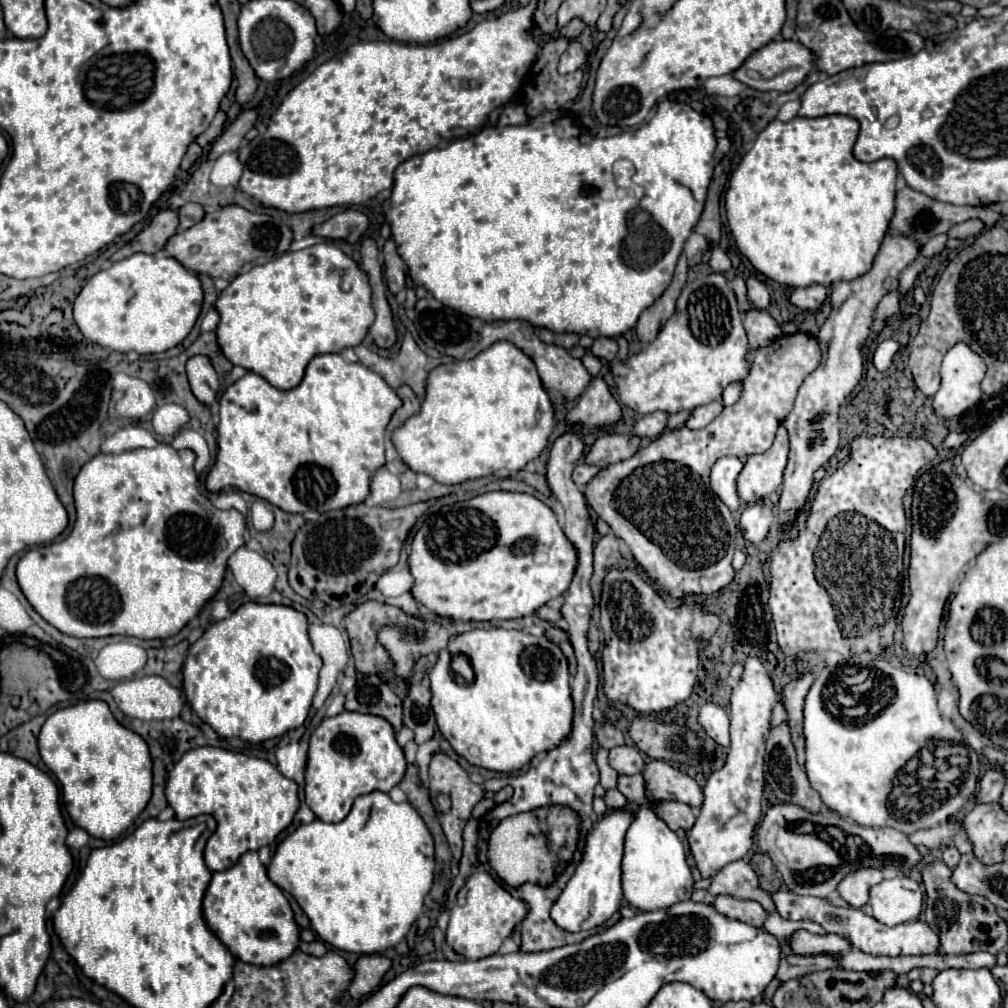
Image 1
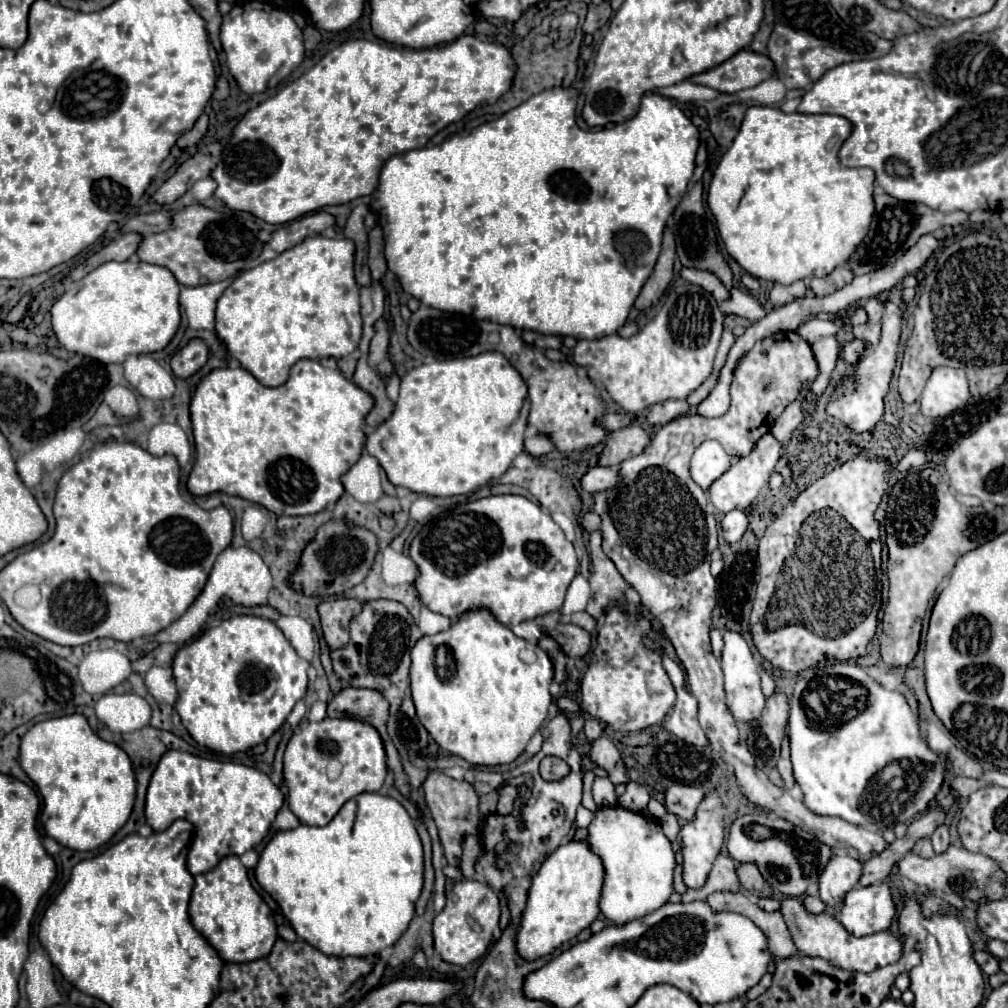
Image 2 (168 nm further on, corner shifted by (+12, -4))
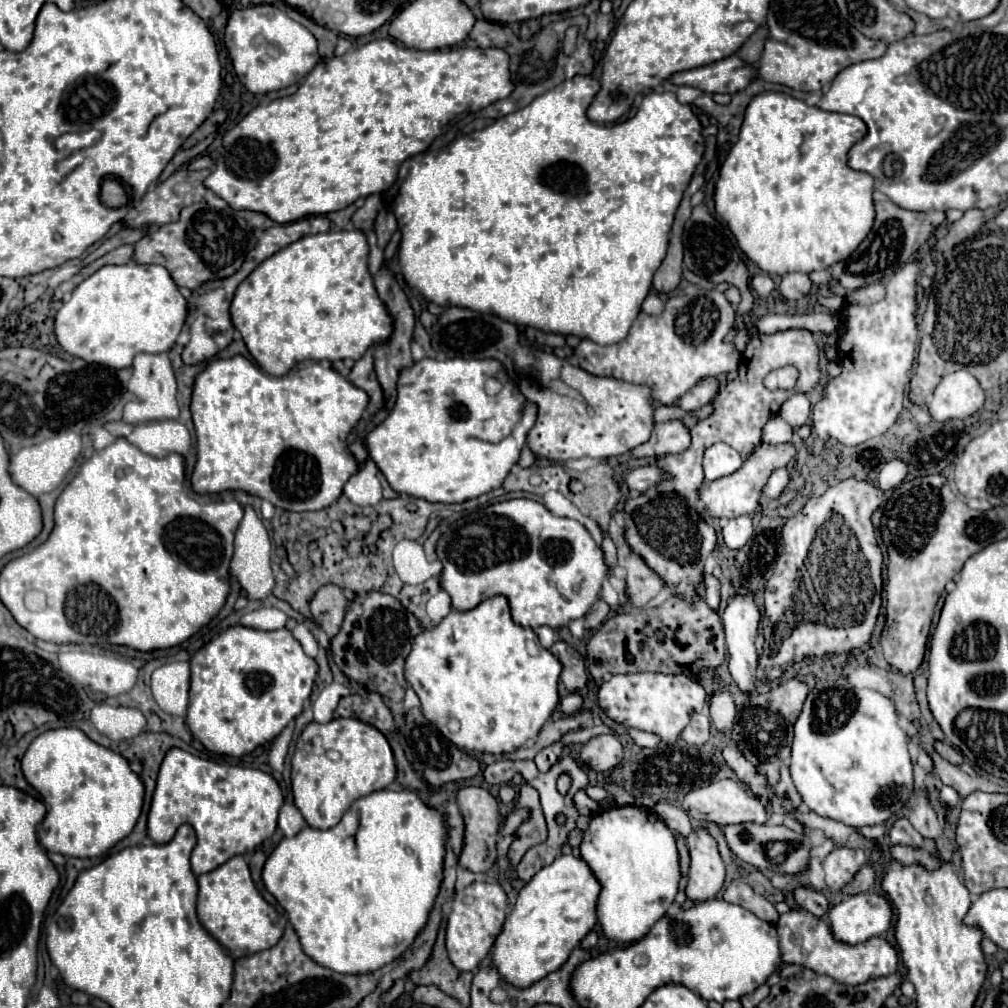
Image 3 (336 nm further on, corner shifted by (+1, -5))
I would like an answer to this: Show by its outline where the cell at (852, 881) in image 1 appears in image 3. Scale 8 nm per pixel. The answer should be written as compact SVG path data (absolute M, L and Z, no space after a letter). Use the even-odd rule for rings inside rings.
M837 846L827 858L823 860L823 870L825 870L825 882L833 890L841 890L855 872L867 862L867 856L861 848L847 848L847 846Z

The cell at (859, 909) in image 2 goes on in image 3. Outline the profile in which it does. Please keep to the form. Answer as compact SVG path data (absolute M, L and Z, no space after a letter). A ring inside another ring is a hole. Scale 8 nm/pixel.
M875 892L855 894L829 910L829 926L835 940L843 944L867 942L889 930L889 902Z

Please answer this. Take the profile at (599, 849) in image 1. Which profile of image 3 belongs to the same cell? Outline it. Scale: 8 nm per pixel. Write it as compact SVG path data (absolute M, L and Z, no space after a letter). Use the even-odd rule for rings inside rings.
M557 856L551 864L543 866L519 892L515 906L511 908L511 914L503 926L503 932L499 938L495 938L495 944L491 948L491 960L499 976L513 984L515 988L529 988L537 980L545 978L547 974L561 968L561 964L569 958L571 950L585 938L585 934L595 926L597 922L597 896L599 896L599 882L589 870L589 866L575 856Z

